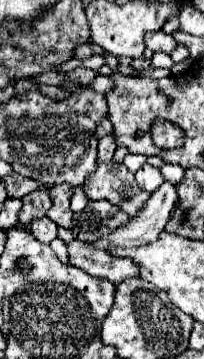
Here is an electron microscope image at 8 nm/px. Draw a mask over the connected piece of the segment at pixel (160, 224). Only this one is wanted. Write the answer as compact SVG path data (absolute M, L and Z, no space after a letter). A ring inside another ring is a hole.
M164 182L146 202L146 206L138 212L136 218L132 218L128 224L116 228L112 234L96 240L96 248L108 248L110 244L116 246L142 246L150 244L158 238L158 234L164 230L170 210L176 204L176 184Z

